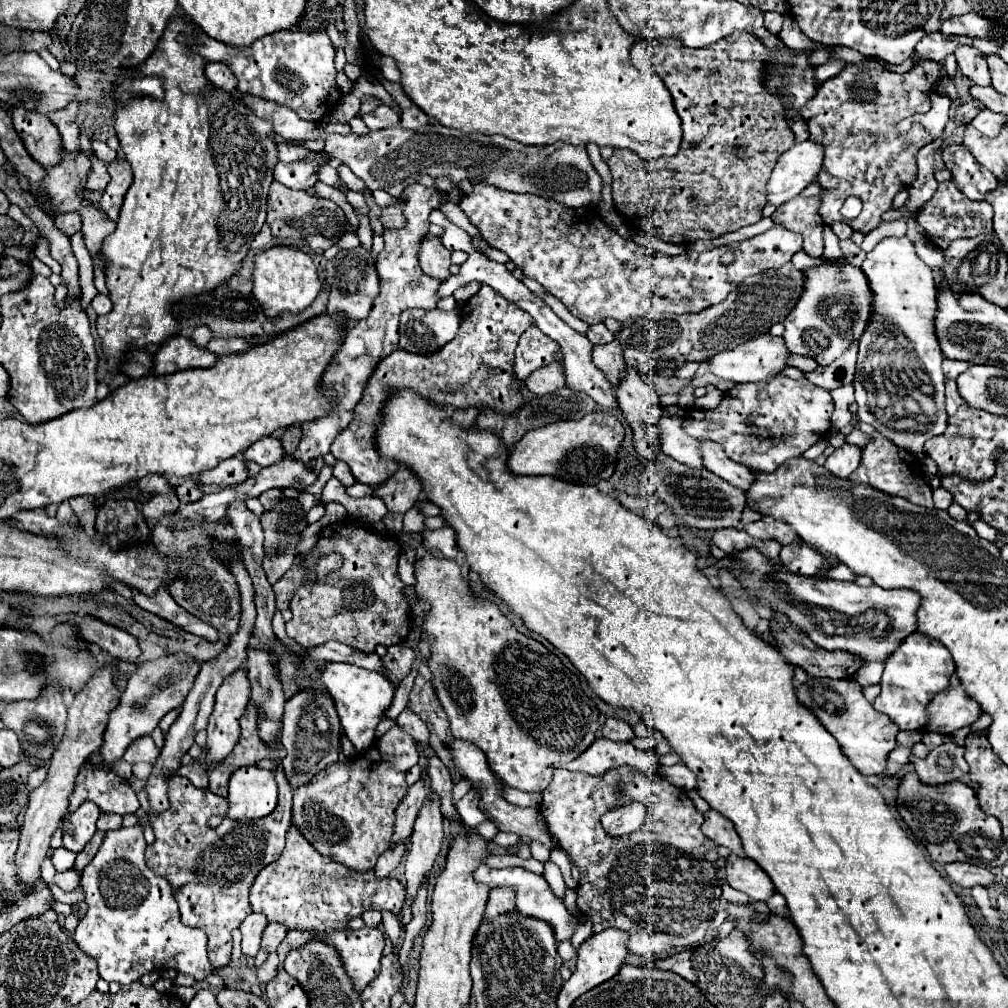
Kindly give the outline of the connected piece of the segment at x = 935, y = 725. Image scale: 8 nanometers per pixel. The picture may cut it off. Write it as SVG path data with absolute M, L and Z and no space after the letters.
M959 685L939 691L939 695L935 695L927 705L927 715L929 723L925 731L953 733L975 723L981 715L981 707Z

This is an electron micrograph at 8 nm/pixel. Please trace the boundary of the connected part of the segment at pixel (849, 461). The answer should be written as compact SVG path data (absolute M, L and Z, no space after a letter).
M845 443L843 447L835 449L833 455L827 457L827 471L831 471L833 475L837 477L849 477L861 463L861 447L859 445L851 445L851 443Z

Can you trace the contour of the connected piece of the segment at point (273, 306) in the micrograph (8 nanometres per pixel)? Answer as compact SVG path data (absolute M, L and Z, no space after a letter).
M271 247L255 257L253 271L253 295L259 301L263 313L271 319L281 313L299 313L311 307L317 295L323 291L323 281L317 275L311 255L297 247Z

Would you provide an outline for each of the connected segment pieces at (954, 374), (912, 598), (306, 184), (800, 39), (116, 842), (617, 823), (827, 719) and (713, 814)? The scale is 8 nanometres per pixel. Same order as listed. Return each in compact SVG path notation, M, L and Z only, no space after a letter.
M943 361L943 373L947 379L957 379L965 369L969 367L969 363L963 363L963 361Z
M753 547L743 551L729 553L729 571L731 575L759 601L767 603L773 613L785 615L793 627L801 629L815 645L835 651L843 649L857 655L863 661L885 661L897 645L917 629L915 611L919 607L919 595L909 589L881 589L879 585L859 587L849 581L835 581L835 579L819 579L819 577L805 577L787 571L783 565L773 563L771 559L759 555Z
M315 153L313 157L309 157L305 161L299 161L299 163L289 163L289 165L277 163L273 177L275 177L275 181L279 181L291 189L309 189L317 181L317 175L315 175L317 163L323 163L319 153Z
M785 15L785 23L779 33L779 39L791 49L825 49L823 43L811 43L811 39L801 35L801 31L797 29L797 23L795 23L795 19L791 19L791 15Z
M141 825L107 831L103 845L81 875L81 889L85 893L89 909L75 929L75 941L79 949L83 949L99 963L99 975L109 983L117 981L121 985L129 985L133 981L139 981L145 973L161 969L175 969L183 975L191 975L197 981L203 981L213 973L207 957L207 935L203 929L193 929L181 923L173 887L171 883L167 883L167 879L153 875L153 871L147 867L145 847L147 843L143 839Z
M629 801L602 815L601 825L609 835L617 835L617 837L627 835L627 833L637 831L643 825L645 813L647 813L647 809L643 803Z
M809 677L797 689L797 699L807 707L819 723L837 739L843 755L863 773L877 775L885 771L885 759L895 749L895 735L899 727L891 719L873 709L873 705L863 697L861 685L851 677L831 679L831 677Z
M709 809L709 811L705 813L705 823L703 823L701 829L703 829L703 833L705 833L711 841L715 841L717 845L727 847L729 851L737 853L739 857L745 855L743 849L741 849L741 839L739 839L739 835L737 835L733 823L731 823L727 817L719 815L717 811Z

